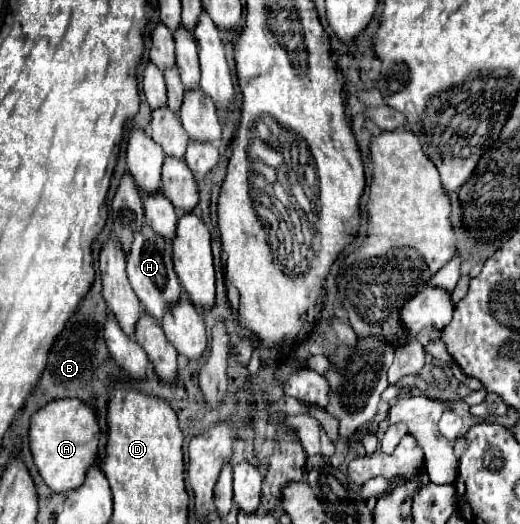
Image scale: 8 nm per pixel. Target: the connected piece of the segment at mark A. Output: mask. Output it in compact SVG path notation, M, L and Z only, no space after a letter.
M62 398L40 408L30 422L30 448L34 462L52 492L76 490L98 458L100 426L96 412L80 398Z

